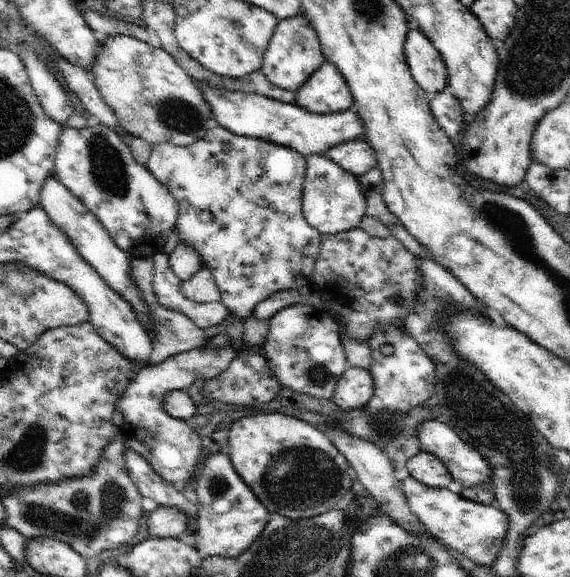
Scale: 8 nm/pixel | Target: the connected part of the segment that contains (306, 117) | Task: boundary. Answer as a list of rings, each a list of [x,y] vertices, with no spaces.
[[[194,81],[210,106],[212,117],[217,124],[239,136],[248,136],[295,149],[305,158],[312,154],[324,156],[333,147],[354,141],[359,135],[365,135],[363,119],[358,113],[354,113],[353,109],[337,114],[313,114],[296,104],[275,100],[265,95],[225,90],[212,87],[206,82]]]

